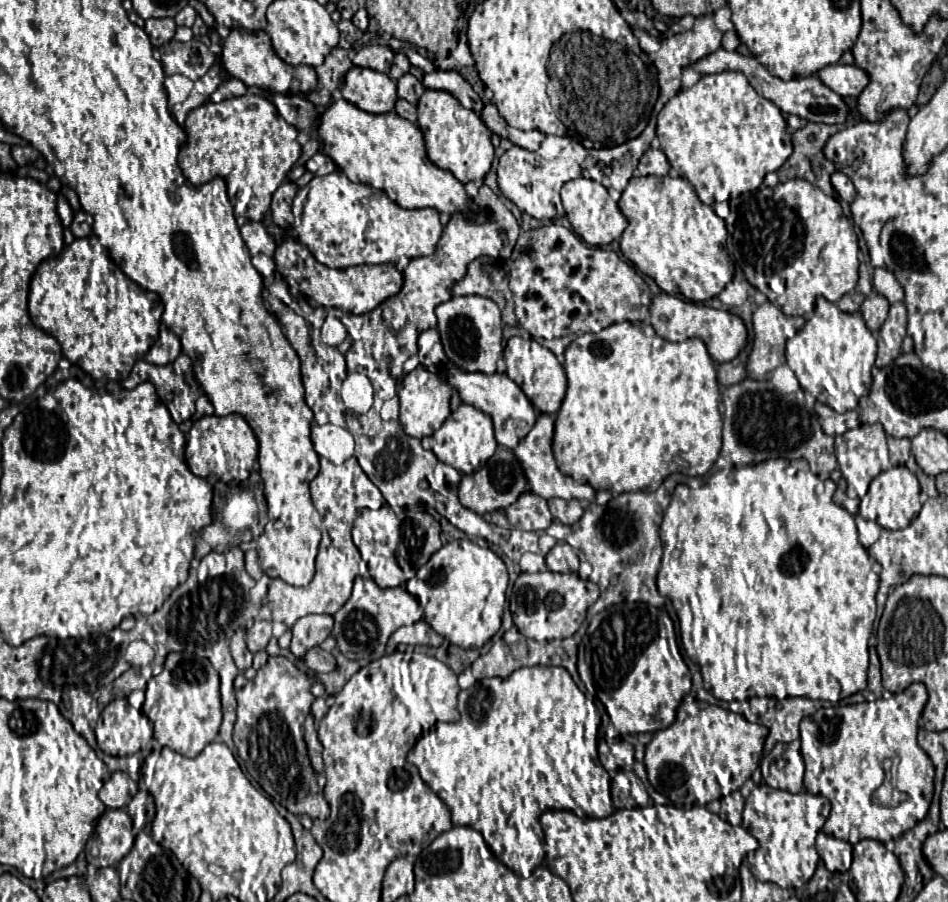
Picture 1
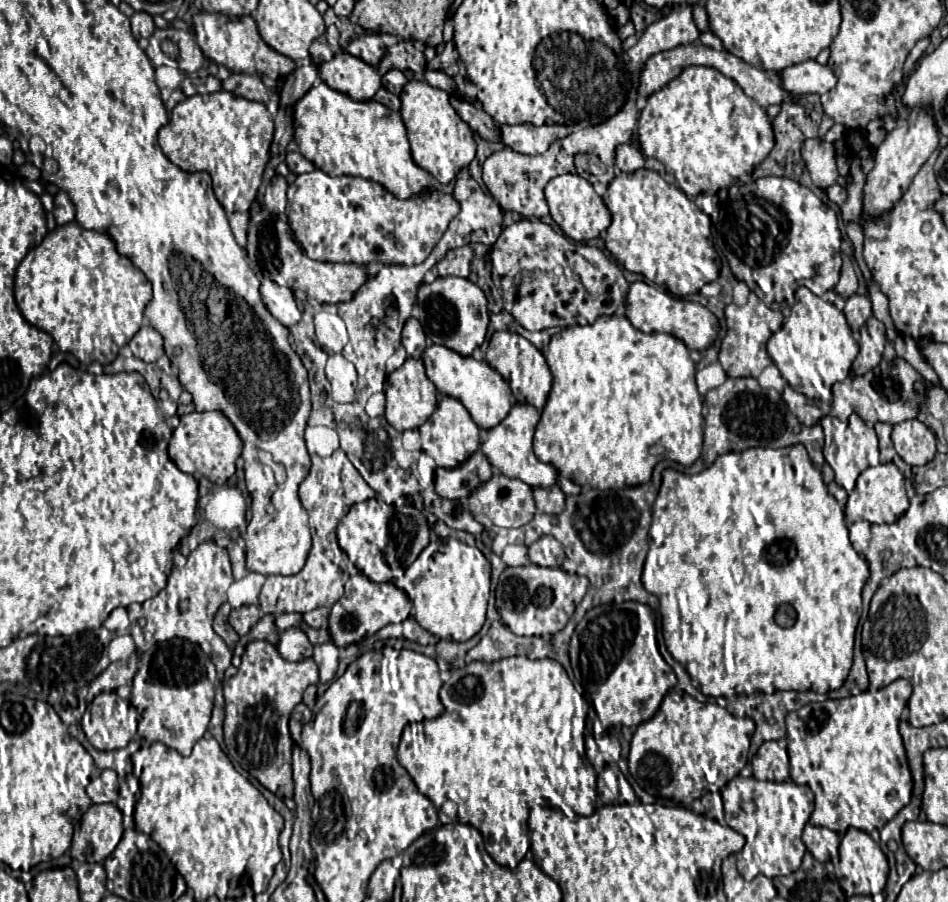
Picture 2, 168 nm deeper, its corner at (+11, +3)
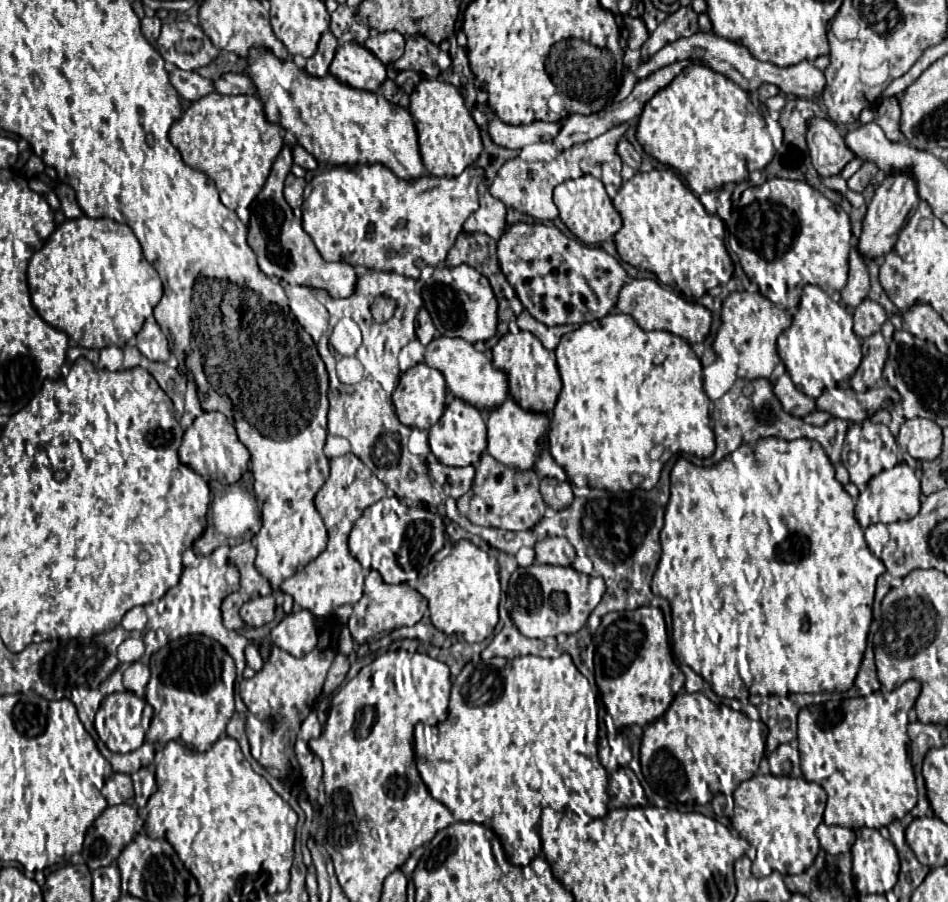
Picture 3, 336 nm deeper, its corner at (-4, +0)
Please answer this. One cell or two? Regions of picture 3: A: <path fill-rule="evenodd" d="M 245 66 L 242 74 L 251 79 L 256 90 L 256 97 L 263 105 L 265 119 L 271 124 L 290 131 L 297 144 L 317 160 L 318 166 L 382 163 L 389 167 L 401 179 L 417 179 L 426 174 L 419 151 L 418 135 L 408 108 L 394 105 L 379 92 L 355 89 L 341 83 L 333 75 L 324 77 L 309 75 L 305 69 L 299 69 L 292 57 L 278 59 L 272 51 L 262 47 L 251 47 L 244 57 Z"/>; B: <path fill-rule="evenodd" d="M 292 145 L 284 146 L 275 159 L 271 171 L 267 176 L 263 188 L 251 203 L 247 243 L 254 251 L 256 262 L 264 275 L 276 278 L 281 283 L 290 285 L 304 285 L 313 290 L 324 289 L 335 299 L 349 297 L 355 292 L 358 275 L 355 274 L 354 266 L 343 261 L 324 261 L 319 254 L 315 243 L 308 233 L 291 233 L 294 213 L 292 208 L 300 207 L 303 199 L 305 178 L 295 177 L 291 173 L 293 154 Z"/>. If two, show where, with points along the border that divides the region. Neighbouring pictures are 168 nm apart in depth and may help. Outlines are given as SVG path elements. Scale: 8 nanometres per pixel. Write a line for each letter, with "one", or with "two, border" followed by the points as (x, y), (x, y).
A: one
B: two, border (290, 171), (283, 181), (283, 197), (291, 208)

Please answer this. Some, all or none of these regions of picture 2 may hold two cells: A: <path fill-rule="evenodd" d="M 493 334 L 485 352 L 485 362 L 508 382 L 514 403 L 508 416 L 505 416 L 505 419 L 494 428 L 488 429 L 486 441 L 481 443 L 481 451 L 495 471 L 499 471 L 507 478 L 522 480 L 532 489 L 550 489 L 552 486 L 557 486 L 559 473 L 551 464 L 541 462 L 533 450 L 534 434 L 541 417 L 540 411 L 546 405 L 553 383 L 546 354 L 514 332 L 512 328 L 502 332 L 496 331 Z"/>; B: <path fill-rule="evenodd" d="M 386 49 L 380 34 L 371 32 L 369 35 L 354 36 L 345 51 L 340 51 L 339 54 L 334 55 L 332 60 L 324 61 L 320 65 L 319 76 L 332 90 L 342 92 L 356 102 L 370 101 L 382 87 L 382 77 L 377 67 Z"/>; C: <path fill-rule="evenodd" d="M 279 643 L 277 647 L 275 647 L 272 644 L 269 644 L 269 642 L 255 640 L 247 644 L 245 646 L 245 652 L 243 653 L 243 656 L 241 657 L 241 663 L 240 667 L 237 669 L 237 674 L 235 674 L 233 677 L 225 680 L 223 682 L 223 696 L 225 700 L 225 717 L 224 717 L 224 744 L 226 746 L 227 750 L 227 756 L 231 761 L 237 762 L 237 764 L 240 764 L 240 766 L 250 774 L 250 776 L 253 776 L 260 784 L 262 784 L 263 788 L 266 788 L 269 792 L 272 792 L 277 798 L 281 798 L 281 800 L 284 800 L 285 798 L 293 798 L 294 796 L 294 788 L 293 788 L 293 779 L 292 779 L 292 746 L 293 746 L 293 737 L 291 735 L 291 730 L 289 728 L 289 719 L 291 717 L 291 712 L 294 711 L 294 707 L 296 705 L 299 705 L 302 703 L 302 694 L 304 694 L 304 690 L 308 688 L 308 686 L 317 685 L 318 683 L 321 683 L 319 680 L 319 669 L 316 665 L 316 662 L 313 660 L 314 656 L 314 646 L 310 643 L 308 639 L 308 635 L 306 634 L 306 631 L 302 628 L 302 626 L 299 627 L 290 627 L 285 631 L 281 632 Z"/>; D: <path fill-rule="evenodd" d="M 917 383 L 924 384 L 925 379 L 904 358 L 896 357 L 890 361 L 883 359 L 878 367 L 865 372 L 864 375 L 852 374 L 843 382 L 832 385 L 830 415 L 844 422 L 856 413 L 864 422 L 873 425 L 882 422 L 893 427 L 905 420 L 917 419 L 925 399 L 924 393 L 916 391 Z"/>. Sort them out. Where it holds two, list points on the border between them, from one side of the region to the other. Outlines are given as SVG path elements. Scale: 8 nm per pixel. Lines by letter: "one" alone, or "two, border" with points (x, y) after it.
A: two, border (514, 402), (529, 403), (539, 412)
B: two, border (345, 51), (361, 59), (376, 67)
C: two, border (277, 647), (277, 651), (289, 661), (312, 659)
D: one

